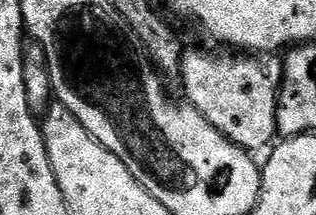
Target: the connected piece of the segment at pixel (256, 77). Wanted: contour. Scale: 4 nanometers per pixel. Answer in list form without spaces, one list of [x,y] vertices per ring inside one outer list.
[[[185,51],[182,61],[182,85],[188,95],[185,97],[187,103],[195,106],[206,122],[210,122],[210,126],[214,126],[238,147],[256,154],[259,148],[267,149],[278,136],[276,111],[280,105],[280,85],[284,83],[284,60],[279,55],[269,55],[267,68],[260,61],[263,59],[255,55],[228,55],[232,56]]]

